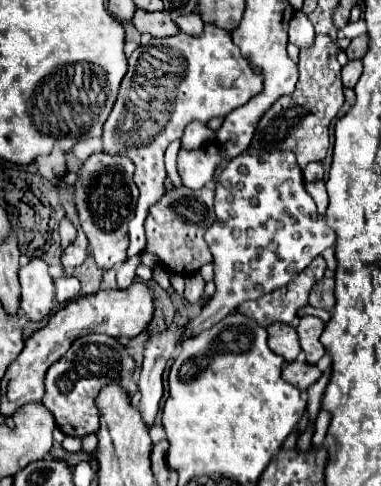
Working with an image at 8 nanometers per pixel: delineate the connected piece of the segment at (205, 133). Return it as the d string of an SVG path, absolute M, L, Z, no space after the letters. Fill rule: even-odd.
M193 121L185 127L185 133L181 137L181 147L183 149L197 149L197 147L211 143L213 137L215 137L215 133L205 123Z

